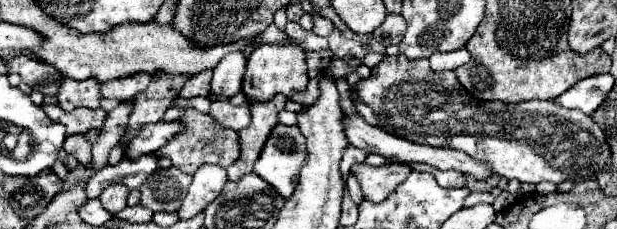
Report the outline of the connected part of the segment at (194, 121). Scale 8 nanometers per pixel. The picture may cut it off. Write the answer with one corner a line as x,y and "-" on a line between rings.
187,108
181,120
185,130
179,132
175,138
171,138
171,142
167,142
161,150
157,150
155,156
167,156
173,162
173,166
177,166
185,174
195,174
197,168
203,164
217,164
227,168
239,158
241,146
239,146
239,134
235,130
221,128
209,114
195,112
193,108

